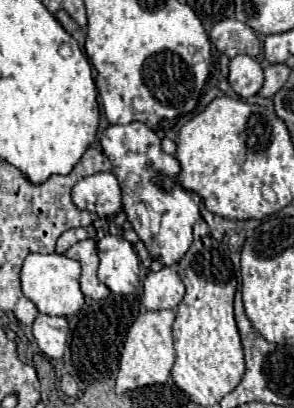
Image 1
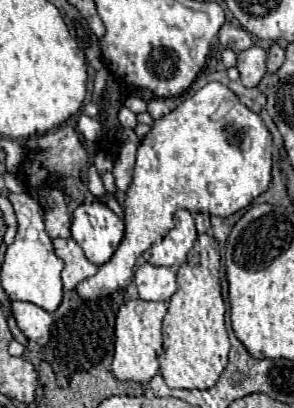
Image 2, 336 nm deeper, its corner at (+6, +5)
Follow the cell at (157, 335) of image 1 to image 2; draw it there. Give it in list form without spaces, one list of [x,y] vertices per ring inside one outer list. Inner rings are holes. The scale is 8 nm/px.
[[[143,299],[125,301],[115,319],[115,357],[111,371],[121,381],[147,383],[159,373],[159,353],[161,353],[161,321],[167,311],[165,303],[153,303]]]

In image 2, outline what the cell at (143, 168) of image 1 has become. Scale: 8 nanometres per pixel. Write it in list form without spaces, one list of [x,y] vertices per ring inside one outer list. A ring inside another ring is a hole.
[[[181,209],[175,215],[175,227],[163,237],[161,243],[155,243],[149,251],[145,251],[143,259],[149,261],[151,265],[179,267],[185,263],[187,253],[191,251],[195,239],[197,239],[195,221],[189,211]]]

